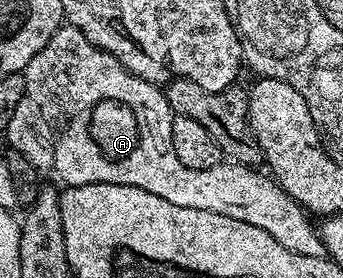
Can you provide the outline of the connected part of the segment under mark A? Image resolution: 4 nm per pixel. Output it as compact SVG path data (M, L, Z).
M66 23L60 25L59 30L49 39L49 43L45 43L45 47L41 47L41 51L37 51L37 55L33 55L33 59L27 64L27 68L23 70L22 74L27 84L27 97L46 121L48 127L51 128L51 135L55 139L55 168L53 173L54 176L57 175L64 181L62 183L64 186L117 183L129 187L141 187L141 191L149 191L149 195L161 195L161 199L169 199L169 203L177 203L177 207L197 207L197 211L217 211L217 215L229 215L229 219L241 219L241 223L253 223L253 227L261 227L261 231L269 231L269 235L273 235L273 239L277 239L277 243L281 243L281 247L285 247L289 251L297 251L297 255L324 256L323 240L319 237L316 222L311 222L314 220L303 206L298 205L282 189L279 182L268 176L266 172L263 172L264 174L258 173L260 171L258 168L238 163L220 163L208 169L185 167L185 163L181 163L181 159L177 159L177 151L173 151L173 127L171 126L173 114L167 102L166 92L160 86L150 85L145 79L133 75L113 55L109 55L93 43L89 43L89 39L85 39L85 35L81 35L81 31L77 31L77 27Z

